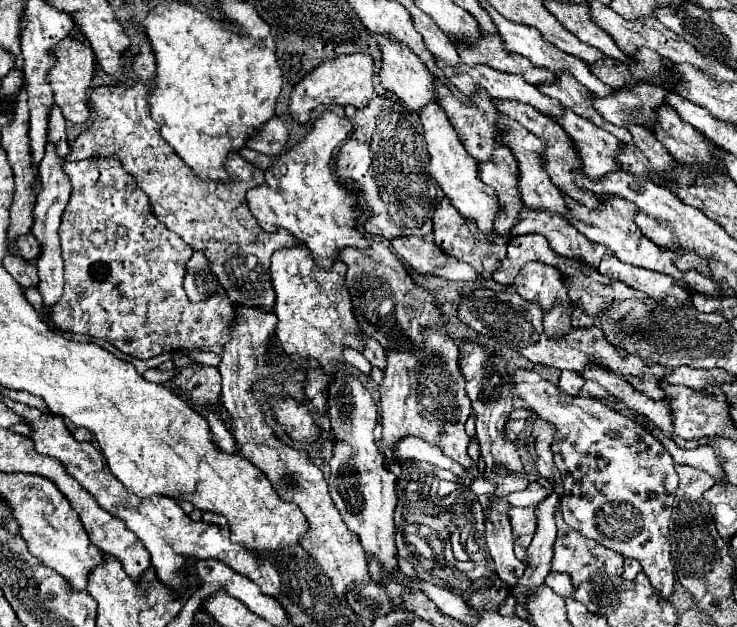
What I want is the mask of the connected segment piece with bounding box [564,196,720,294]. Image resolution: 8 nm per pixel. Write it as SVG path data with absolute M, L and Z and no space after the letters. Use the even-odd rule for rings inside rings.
M570 196L564 198L566 208L568 208L568 210L564 212L566 220L568 220L576 230L580 230L588 240L594 240L594 242L598 242L598 244L604 244L604 246L606 246L618 260L622 260L622 262L628 262L628 264L634 264L634 266L640 266L640 268L648 268L648 270L654 270L654 272L668 274L668 276L672 276L678 284L682 284L682 286L688 286L688 284L690 284L690 288L694 286L694 290L698 290L698 292L720 294L720 292L718 292L718 286L716 286L712 280L706 280L706 278L698 276L698 272L680 272L680 270L676 268L676 264L674 264L674 252L662 250L660 246L656 246L652 240L648 240L648 238L640 232L640 228L634 224L636 208L634 208L630 202L626 202L626 200L618 198L618 196L598 196L598 200L600 200L600 206L598 206L596 210L590 210L590 208L582 206L580 202L572 200Z

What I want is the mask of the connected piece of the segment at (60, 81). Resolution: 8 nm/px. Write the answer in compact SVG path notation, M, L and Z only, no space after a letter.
M66 38L56 48L56 66L50 70L50 86L54 90L54 102L62 108L66 120L74 124L82 124L90 118L88 102L90 102L90 90L92 90L92 78L94 78L94 52L90 46L82 46L78 40Z

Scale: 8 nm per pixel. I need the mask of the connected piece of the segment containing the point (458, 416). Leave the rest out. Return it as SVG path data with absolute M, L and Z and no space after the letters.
M424 330L426 348L420 352L388 352L388 366L384 372L382 392L382 446L394 448L396 440L404 436L420 436L430 444L438 444L446 454L460 464L470 466L466 454L470 444L464 424L472 412L470 400L464 390L462 372L458 372L458 348L442 332Z

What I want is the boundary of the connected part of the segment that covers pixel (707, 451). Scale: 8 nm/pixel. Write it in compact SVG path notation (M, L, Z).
M700 446L696 450L688 450L684 452L686 456L682 456L682 460L678 464L688 464L688 466L694 466L698 470L704 470L708 472L710 476L714 476L714 480L718 480L720 476L720 468L718 468L718 460L714 456L714 448L710 446Z

